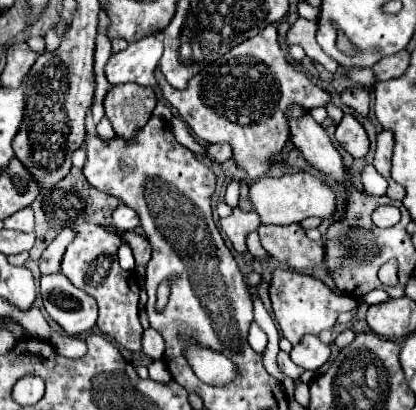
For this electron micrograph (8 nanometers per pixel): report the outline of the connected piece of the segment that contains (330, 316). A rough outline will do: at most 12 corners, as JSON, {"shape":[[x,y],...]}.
{"shape":[[275,271],[269,285],[275,321],[293,345],[353,311],[299,271]]}

